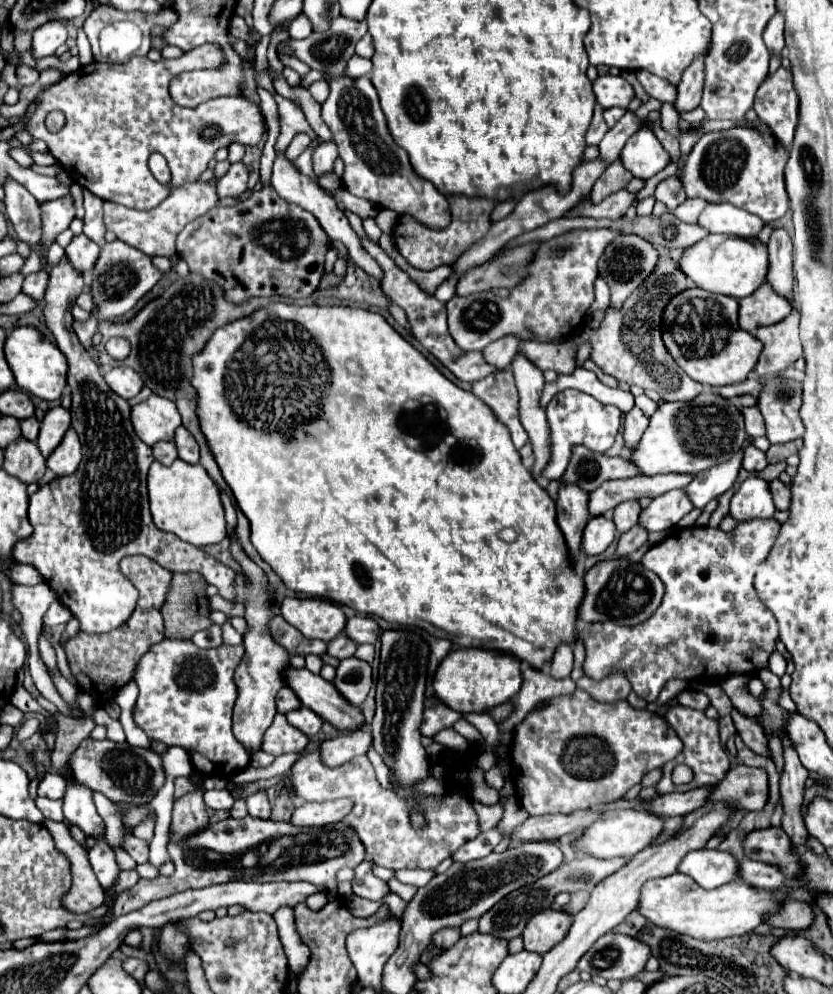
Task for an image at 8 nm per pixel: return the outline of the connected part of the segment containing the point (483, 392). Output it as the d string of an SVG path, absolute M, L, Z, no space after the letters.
M496 371L490 377L472 383L472 393L498 415L498 419L510 429L514 447L522 449L528 441L528 435L518 417L518 391L512 371Z

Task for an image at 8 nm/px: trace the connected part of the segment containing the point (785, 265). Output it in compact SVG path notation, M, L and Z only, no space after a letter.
M774 229L768 241L770 271L768 283L776 293L792 299L792 239L786 229Z

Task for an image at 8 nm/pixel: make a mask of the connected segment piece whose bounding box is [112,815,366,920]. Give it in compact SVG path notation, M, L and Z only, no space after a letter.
M222 819L214 825L206 825L204 829L182 837L168 837L168 853L170 859L176 861L176 871L170 877L160 877L154 881L140 879L134 887L124 890L116 899L112 920L136 909L140 909L150 901L169 897L186 889L210 887L216 883L246 879L246 881L308 881L314 885L326 885L328 889L336 889L336 873L342 867L354 869L364 861L364 845L348 825L334 823L324 827L296 827L284 821L272 819Z

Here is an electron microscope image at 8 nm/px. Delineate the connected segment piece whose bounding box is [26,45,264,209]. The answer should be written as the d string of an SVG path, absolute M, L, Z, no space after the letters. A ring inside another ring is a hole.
M200 45L198 49L192 49L178 59L160 59L156 63L146 56L132 57L128 63L122 64L92 62L66 75L60 83L42 89L40 105L30 117L26 131L36 139L42 139L48 145L48 151L70 175L70 179L78 181L84 189L90 189L104 201L114 201L130 209L152 209L168 197L170 187L180 187L184 183L196 181L206 171L208 161L220 147L228 147L230 143L256 145L264 133L262 113L258 105L250 103L246 97L216 97L200 103L194 109L180 107L172 101L168 85L178 73L194 69L218 69L222 63L224 53L218 49L218 45ZM54 109L60 109L66 115L66 127L58 133L50 133L44 125L46 113ZM154 151L164 155L168 161L168 167L172 171L170 185L160 185L148 169L148 157Z

